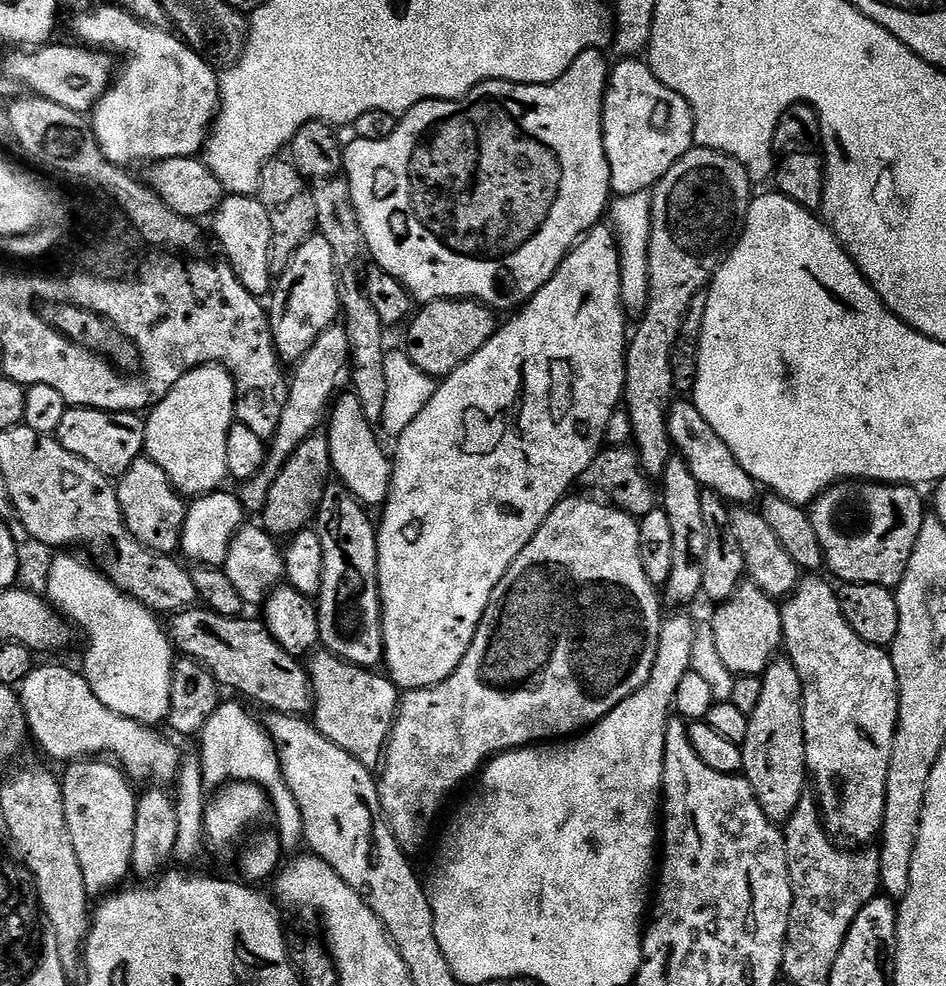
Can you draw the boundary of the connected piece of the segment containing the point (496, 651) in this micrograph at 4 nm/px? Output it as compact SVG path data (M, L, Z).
M572 494L556 504L552 513L544 519L542 526L534 534L534 538L530 538L522 554L518 554L518 558L509 566L506 574L493 590L480 624L476 627L472 644L466 650L456 671L451 672L441 684L431 684L429 688L414 688L401 695L400 704L396 707L396 720L392 723L392 733L388 735L382 763L378 768L378 787L384 817L388 819L388 825L391 826L397 842L400 843L405 853L412 854L415 848L420 848L427 842L428 835L432 832L432 823L435 822L436 815L439 814L448 792L454 791L463 780L470 779L472 775L475 777L489 758L501 752L531 745L537 738L571 737L597 724L610 709L620 703L622 697L631 697L633 692L637 692L647 684L652 674L652 664L656 661L656 642L660 638L661 597L657 589L646 578L646 570L642 566L640 526L637 517L628 515L627 512L611 503L603 503L599 504L596 500L579 500L575 494Z

